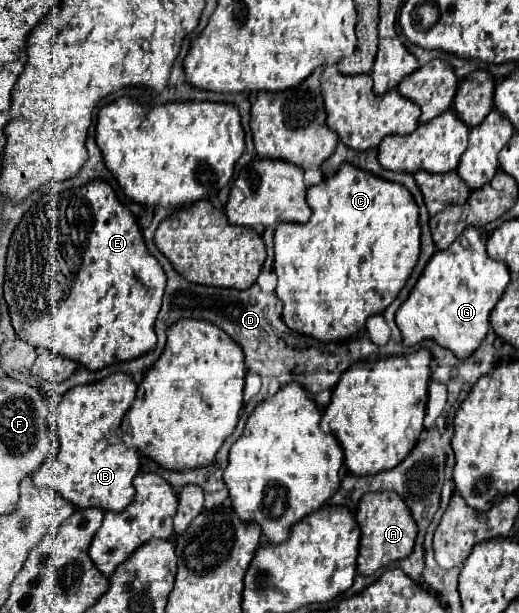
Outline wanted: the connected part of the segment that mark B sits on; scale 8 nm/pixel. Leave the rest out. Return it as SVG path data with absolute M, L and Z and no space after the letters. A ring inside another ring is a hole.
M116 372L108 378L96 382L96 384L84 384L68 390L58 406L56 412L56 434L60 442L60 450L56 456L46 458L42 466L32 474L32 482L38 488L52 488L58 496L62 496L66 502L70 502L74 508L102 508L108 512L122 512L132 500L134 500L134 486L132 480L138 474L140 460L138 452L132 448L126 448L122 444L122 432L120 424L124 414L130 410L132 400L136 396L136 384L130 374Z

